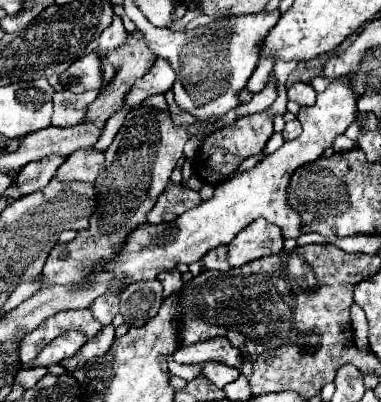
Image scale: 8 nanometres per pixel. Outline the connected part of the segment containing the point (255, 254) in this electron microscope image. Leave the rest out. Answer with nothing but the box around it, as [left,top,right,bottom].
[227,219,285,267]

